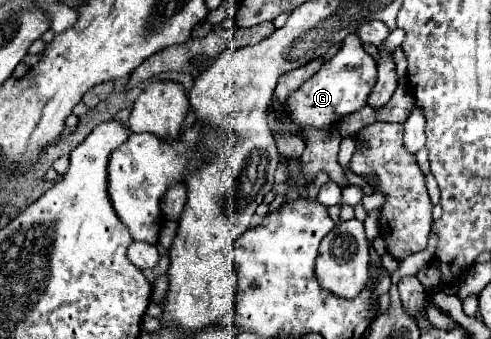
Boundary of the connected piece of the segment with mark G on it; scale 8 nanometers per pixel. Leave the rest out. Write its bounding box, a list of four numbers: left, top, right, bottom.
[288,34,376,128]

